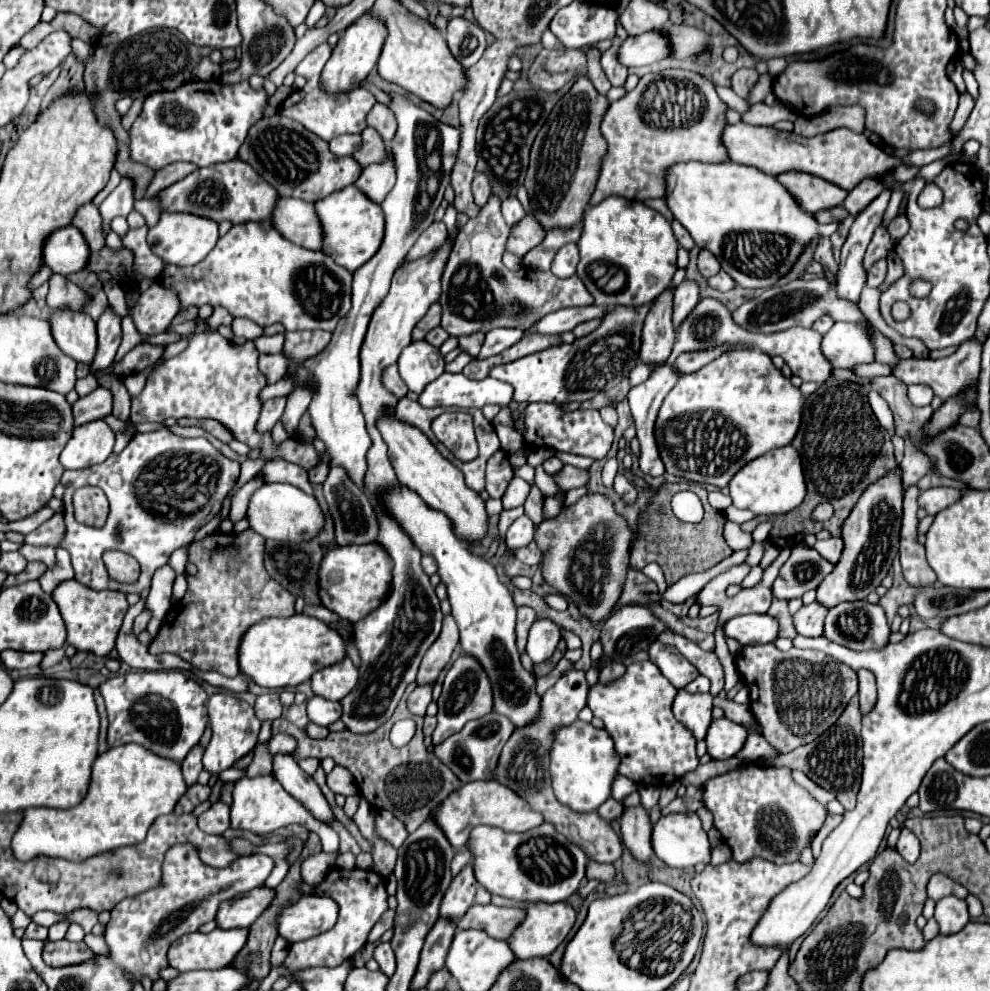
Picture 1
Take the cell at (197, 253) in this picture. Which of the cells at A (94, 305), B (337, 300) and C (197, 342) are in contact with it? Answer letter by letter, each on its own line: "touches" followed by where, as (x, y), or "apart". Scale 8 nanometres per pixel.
A: apart
B: touches (198, 261)
C: apart

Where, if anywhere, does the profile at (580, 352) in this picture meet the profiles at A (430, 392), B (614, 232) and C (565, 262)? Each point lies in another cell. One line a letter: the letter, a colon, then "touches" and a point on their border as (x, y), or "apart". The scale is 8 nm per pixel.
A: touches (506, 382)
B: touches (628, 305)
C: apart

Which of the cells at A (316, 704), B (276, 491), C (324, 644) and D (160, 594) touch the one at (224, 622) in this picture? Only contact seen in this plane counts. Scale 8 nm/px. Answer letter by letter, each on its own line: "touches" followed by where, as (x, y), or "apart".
A: apart
B: touches (257, 532)
C: touches (250, 627)
D: touches (168, 611)

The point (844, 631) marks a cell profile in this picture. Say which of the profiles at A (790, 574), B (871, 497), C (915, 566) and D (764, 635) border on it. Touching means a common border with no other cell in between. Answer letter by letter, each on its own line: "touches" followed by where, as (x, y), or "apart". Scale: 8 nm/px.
A: apart
B: touches (846, 601)
C: apart
D: apart

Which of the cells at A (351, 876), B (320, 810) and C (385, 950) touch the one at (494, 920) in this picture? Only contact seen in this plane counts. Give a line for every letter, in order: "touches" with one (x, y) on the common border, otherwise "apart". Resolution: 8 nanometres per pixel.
A: apart
B: apart
C: apart

